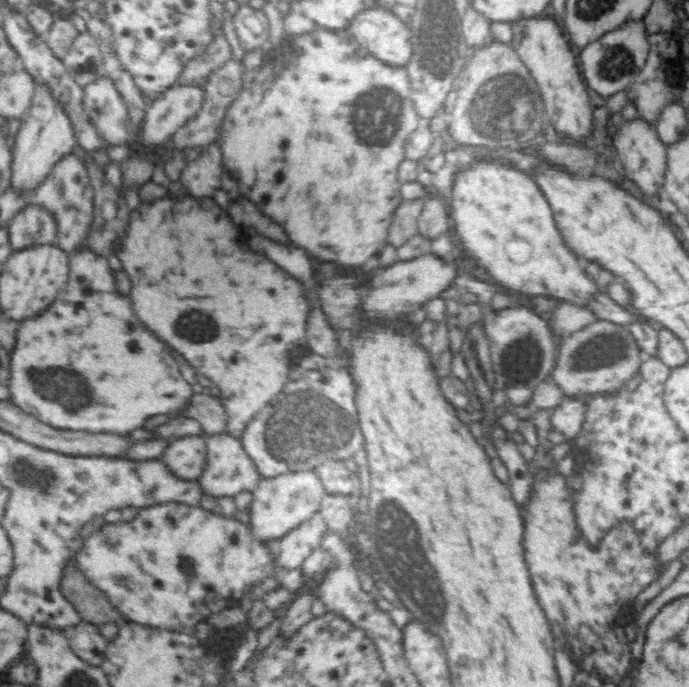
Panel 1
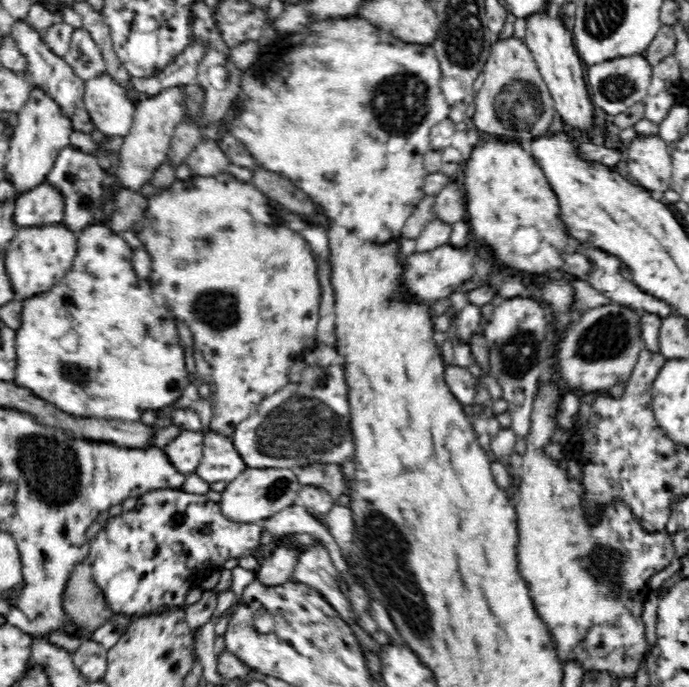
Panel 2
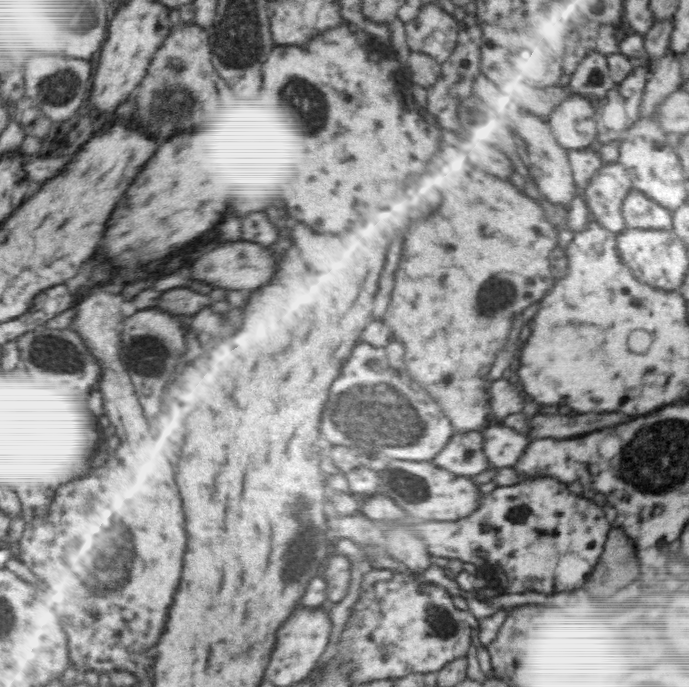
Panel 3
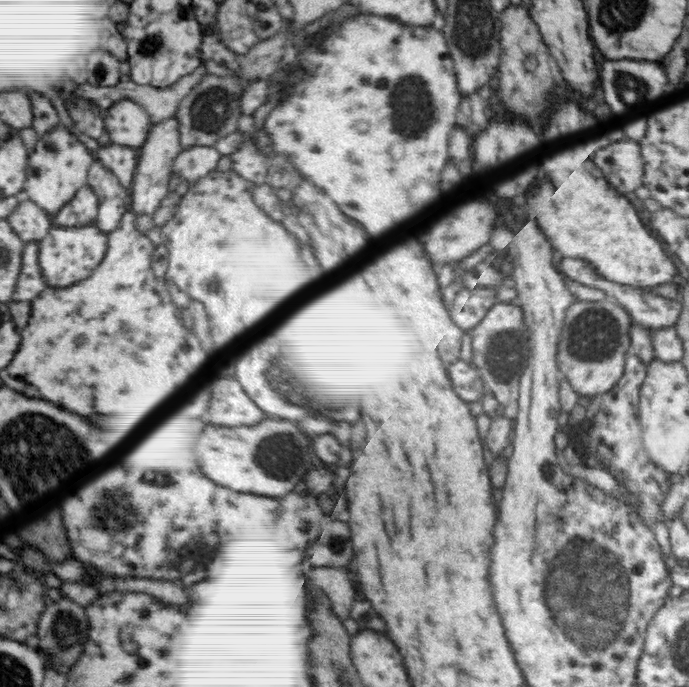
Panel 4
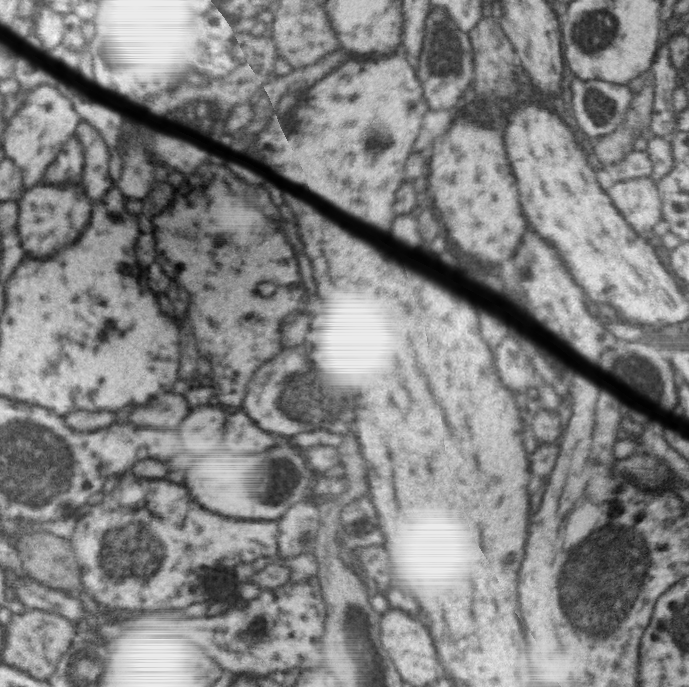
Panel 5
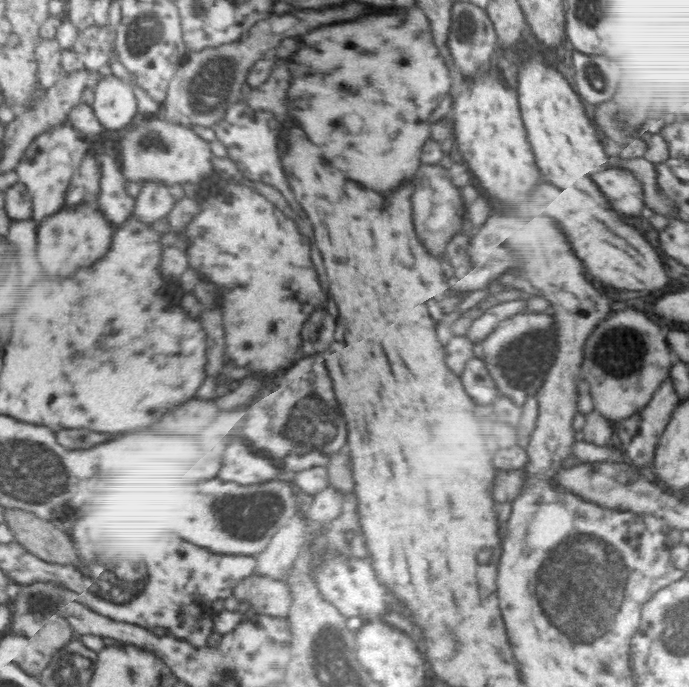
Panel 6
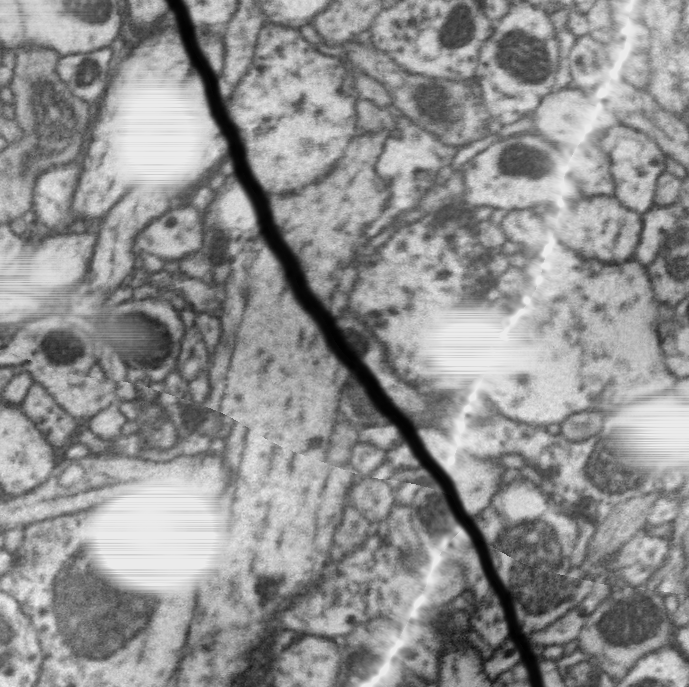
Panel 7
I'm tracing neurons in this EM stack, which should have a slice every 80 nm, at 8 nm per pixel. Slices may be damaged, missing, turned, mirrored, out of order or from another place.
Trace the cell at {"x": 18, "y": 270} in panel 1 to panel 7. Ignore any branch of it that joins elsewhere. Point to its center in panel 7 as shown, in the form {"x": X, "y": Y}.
{"x": 593, "y": 234}

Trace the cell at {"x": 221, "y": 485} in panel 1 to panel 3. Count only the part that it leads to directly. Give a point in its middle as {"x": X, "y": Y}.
{"x": 464, "y": 458}

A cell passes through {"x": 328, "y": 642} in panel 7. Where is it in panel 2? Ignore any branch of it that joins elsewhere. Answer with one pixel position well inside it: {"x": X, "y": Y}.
{"x": 409, "y": 683}

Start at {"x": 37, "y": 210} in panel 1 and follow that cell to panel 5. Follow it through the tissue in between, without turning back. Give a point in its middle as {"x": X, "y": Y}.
{"x": 66, "y": 168}

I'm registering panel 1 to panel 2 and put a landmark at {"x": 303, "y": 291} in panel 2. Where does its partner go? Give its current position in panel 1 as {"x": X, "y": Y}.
{"x": 280, "y": 307}

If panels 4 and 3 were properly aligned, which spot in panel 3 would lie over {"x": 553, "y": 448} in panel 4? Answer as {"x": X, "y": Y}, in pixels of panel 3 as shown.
{"x": 111, "y": 440}

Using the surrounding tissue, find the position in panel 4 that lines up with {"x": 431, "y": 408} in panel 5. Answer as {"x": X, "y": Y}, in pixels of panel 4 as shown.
{"x": 412, "y": 437}

